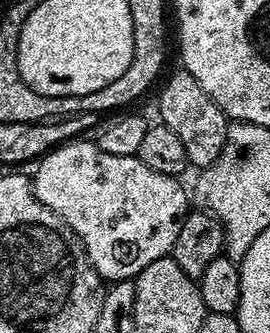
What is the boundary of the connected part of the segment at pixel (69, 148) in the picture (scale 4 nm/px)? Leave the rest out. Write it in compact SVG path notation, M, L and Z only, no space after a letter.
M84 137L68 140L53 148L48 155L41 156L36 167L37 172L31 175L35 197L77 234L91 265L101 274L102 280L134 280L139 272L151 265L151 261L159 261L172 252L175 237L179 237L179 225L183 225L191 207L190 196L186 188L185 191L181 188L180 178L147 169L136 155L103 153L96 142L89 140L88 143Z

